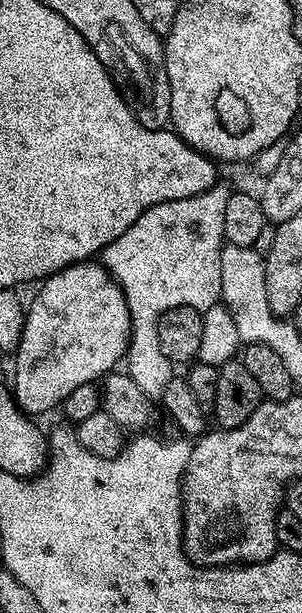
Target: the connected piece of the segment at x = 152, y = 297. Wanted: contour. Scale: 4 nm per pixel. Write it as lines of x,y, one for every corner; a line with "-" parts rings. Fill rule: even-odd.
279,145
268,149
260,157
256,157
254,163
238,167
234,171
223,171
217,174
214,183
197,194
189,197
175,198
173,201
161,201
147,209
146,214
140,216
126,232
116,237
104,250
106,258
113,264
114,270
121,276
130,291
130,297
134,302
135,337
132,350
133,374
138,382
146,389
161,388
166,378
175,374
175,360
170,359
160,349
158,340
158,318
172,307
191,307
199,313
215,308
224,303
222,294
227,291
234,303
239,303
246,310
246,323
244,321
244,335
251,344
266,345
270,340
270,326
272,320
267,314
266,301
263,295
262,273
264,259
257,250
235,251
231,248
226,232
226,218
228,217
228,205
236,197
249,195
254,188
254,170
258,170
258,183
264,184
276,170
276,165
283,160
285,146
-
146,223
150,223
150,251
154,255
146,255

